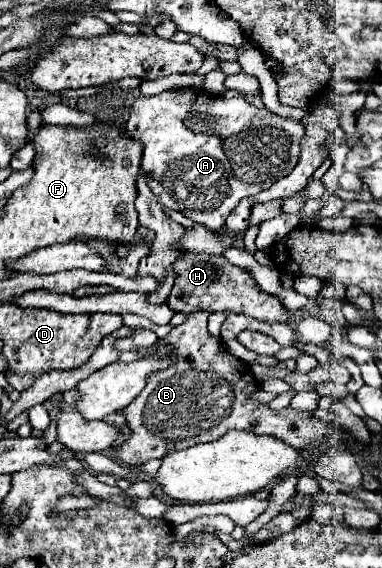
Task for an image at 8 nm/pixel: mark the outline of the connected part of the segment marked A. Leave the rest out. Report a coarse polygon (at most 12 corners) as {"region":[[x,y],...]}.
{"region":[[196,88],[126,128],[166,208],[212,232],[296,168],[304,124]]}

